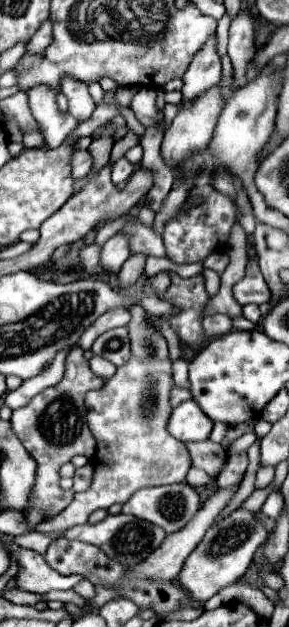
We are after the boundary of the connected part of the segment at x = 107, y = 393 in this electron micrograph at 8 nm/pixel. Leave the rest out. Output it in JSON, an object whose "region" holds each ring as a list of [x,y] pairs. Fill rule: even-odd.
{"region":[[[132,305],[130,313],[130,361],[118,367],[102,389],[88,391],[84,401],[88,411],[86,419],[96,439],[92,487],[84,493],[76,493],[74,501],[62,513],[50,521],[38,523],[36,531],[64,533],[68,527],[86,523],[90,513],[100,507],[108,509],[112,503],[126,503],[138,489],[182,483],[186,479],[190,469],[186,445],[166,431],[166,421],[170,417],[168,393],[172,389],[172,363],[166,339],[150,325],[150,317],[140,305]]]}

